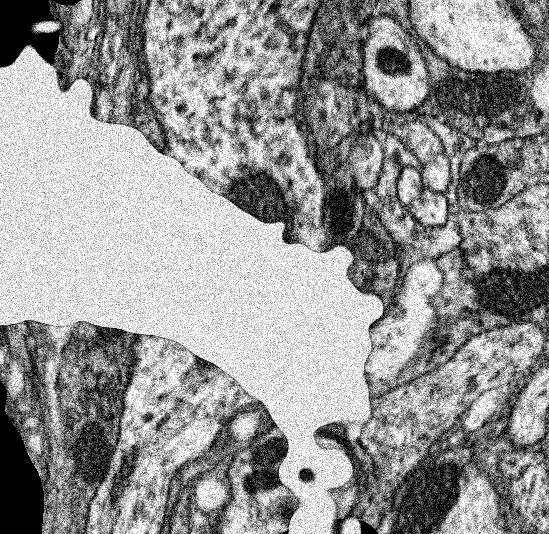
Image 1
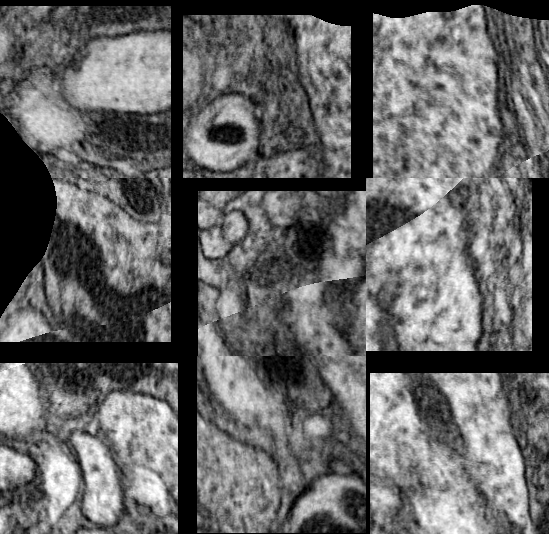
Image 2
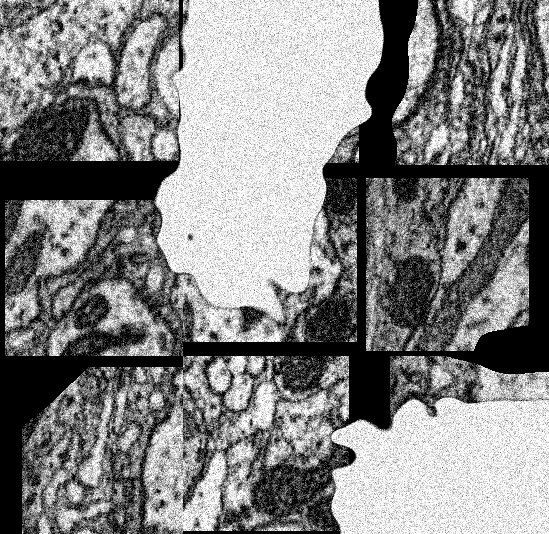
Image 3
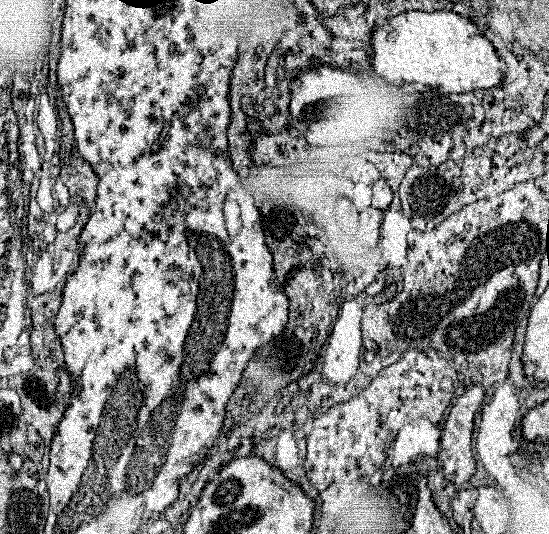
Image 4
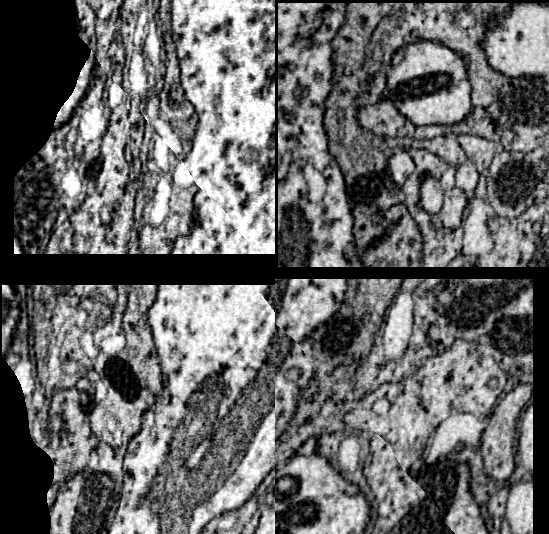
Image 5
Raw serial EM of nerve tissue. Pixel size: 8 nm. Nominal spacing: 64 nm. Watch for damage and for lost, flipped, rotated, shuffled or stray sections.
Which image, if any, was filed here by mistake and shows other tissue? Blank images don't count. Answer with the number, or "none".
none

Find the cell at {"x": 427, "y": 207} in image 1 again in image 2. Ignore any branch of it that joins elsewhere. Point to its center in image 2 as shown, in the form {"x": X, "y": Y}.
{"x": 214, "y": 246}

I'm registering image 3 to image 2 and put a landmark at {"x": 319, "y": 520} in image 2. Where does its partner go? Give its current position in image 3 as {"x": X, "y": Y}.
{"x": 124, "y": 325}

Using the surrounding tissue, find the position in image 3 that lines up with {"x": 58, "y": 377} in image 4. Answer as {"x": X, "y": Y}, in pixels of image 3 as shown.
{"x": 139, "y": 524}

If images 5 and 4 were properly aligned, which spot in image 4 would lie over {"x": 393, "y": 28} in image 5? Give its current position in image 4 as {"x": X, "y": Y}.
{"x": 293, "y": 55}

